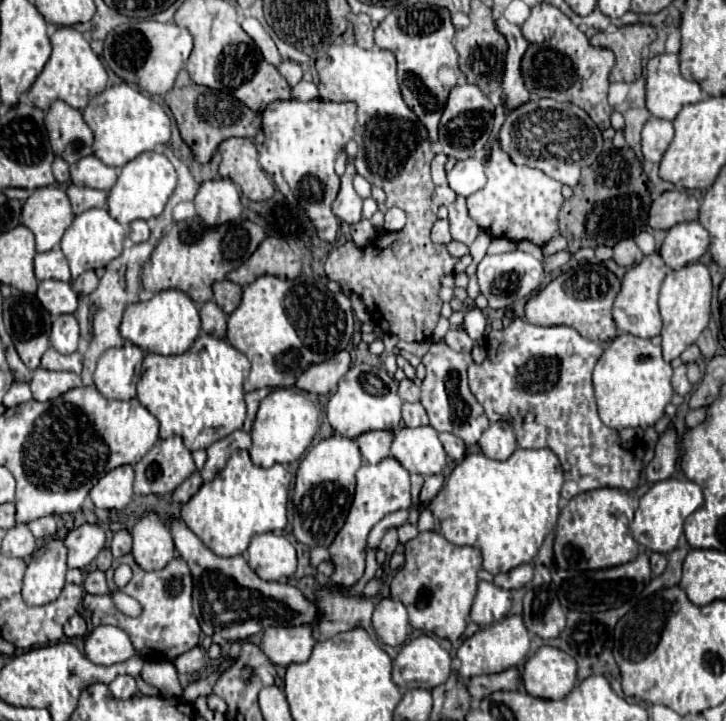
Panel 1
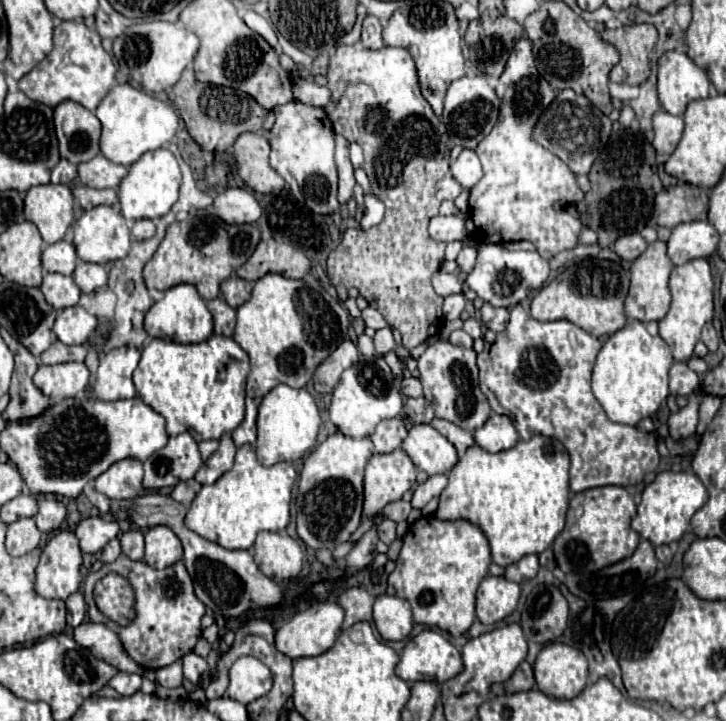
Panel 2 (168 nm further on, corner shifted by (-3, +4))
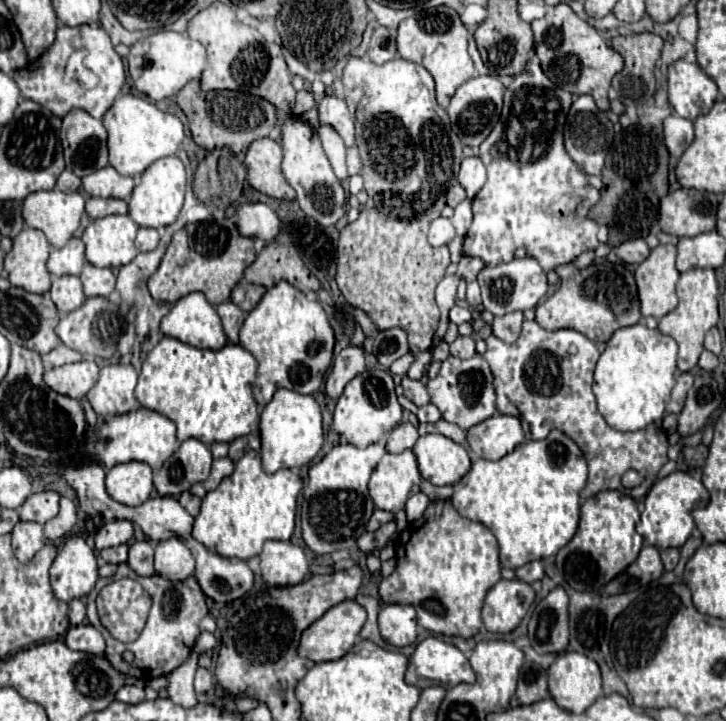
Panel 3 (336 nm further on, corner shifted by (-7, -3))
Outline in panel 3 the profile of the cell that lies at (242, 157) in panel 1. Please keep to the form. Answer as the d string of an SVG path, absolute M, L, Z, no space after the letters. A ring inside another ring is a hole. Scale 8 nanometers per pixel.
M272 138L254 140L246 152L244 164L248 168L248 184L272 198L292 200L296 194L280 172L282 148Z

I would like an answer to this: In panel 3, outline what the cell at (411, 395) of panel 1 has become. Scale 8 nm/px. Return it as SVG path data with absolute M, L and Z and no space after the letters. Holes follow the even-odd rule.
M404 378L402 380L402 386L404 386L404 396L410 398L416 406L424 406L430 402L430 396L426 392L426 386L420 382L420 380L410 380L410 378Z

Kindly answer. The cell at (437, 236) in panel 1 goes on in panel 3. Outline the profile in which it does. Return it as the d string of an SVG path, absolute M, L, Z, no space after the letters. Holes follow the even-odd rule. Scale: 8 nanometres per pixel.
M436 218L434 222L432 222L432 226L430 226L430 232L428 232L428 242L432 244L432 246L444 246L444 244L448 244L452 238L456 236L456 232L454 232L454 226L452 226L452 222L448 220L448 218Z

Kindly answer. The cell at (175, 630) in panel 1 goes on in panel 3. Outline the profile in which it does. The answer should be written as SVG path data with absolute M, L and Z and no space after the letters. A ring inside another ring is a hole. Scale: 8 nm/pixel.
M120 564L118 570L114 572L112 578L134 578L138 580L144 590L152 596L152 610L150 610L150 616L148 616L148 622L142 630L142 634L132 642L132 644L124 644L116 638L110 636L110 632L106 628L102 628L100 620L98 620L98 614L96 614L96 606L94 606L94 600L96 600L96 594L98 590L102 588L102 578L96 582L94 590L86 596L86 604L88 604L88 622L102 632L102 636L106 638L106 658L110 660L110 664L116 668L116 670L122 670L122 674L126 676L136 676L136 678L142 678L142 680L154 680L154 678L160 678L160 676L166 676L170 674L174 668L178 668L190 654L192 654L192 648L196 644L196 638L200 634L200 620L208 614L208 606L206 606L206 598L198 586L198 582L190 576L184 580L184 586L174 586L170 580L166 578L160 578L160 576L138 576L134 570L130 570L128 564ZM130 650L134 654L134 660L132 662L124 662L122 660L122 654Z

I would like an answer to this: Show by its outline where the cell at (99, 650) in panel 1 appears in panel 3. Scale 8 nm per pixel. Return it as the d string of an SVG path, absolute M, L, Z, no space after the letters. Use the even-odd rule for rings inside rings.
M90 624L72 626L66 634L66 646L70 646L72 650L94 654L94 656L104 656L104 650L106 650L106 642L102 634Z

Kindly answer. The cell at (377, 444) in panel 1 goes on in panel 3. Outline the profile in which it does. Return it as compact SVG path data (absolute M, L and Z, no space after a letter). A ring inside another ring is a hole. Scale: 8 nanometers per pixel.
M398 424L390 434L388 434L388 442L386 442L386 450L390 454L400 454L404 450L410 450L418 440L418 430L410 424Z

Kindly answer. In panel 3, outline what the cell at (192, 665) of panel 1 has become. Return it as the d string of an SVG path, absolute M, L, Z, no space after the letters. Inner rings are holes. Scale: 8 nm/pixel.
M198 668L196 678L194 678L194 688L198 694L204 694L212 688L212 672L206 668Z

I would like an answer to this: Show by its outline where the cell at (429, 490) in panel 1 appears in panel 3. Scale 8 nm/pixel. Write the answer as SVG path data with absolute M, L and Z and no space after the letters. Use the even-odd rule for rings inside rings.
M416 492L408 498L406 502L406 514L408 514L408 522L414 522L418 518L422 518L422 514L426 512L426 508L430 506L430 498L422 492Z

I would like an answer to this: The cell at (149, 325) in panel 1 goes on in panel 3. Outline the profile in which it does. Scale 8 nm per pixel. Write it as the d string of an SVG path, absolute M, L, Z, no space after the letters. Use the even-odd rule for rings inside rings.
M198 292L180 298L162 318L160 330L164 336L176 338L196 348L218 350L226 344L220 316L216 314L214 306L206 302L204 294Z

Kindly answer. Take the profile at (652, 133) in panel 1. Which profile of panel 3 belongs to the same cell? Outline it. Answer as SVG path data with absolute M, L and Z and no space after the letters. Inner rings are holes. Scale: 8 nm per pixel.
M670 114L664 120L664 144L672 158L680 158L694 140L694 126L686 118L678 118L676 114Z

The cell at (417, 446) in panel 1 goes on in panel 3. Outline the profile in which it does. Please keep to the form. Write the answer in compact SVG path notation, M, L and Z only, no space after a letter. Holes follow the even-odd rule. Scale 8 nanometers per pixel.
M424 434L412 448L422 478L436 486L456 484L468 470L470 458L464 446L442 434Z

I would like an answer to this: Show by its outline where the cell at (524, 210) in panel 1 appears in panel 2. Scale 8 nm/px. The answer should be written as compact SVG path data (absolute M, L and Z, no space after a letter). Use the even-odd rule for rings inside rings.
M526 37L514 45L506 71L496 85L496 93L500 97L500 115L490 135L486 135L476 147L476 155L484 167L484 177L470 191L472 209L468 211L466 233L480 243L528 239L534 243L536 251L550 261L560 251L576 247L580 243L580 233L586 229L578 217L554 209L554 203L580 201L584 199L584 193L580 191L570 167L540 143L534 143L534 125L542 111L554 101L556 89L550 87L546 79L540 79L532 55L532 43Z

